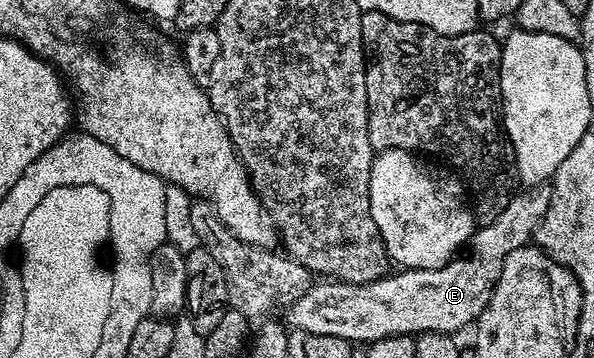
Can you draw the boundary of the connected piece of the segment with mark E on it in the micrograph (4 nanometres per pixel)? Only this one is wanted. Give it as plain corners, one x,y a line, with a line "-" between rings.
528,186
517,191
506,206
506,210
502,210
502,214
494,218
494,222
477,227
462,254
457,255
455,260
451,260
441,268
400,270
397,271
397,276
389,274
370,284
313,283
312,288
306,290
302,298
298,298
298,302
287,308
287,327
297,332
330,334
334,338
342,338
349,342
357,342
356,340
371,342
387,336
415,337
421,332
457,334
456,332
462,331
467,324
468,327
475,325
480,319
490,302
490,294
494,294
494,286
502,274
502,266
506,258
510,258
514,250
525,247
535,237
537,228
544,223
544,215
550,206
551,197
552,190
548,186

